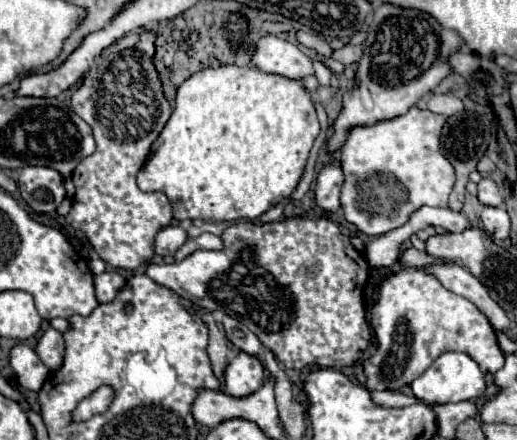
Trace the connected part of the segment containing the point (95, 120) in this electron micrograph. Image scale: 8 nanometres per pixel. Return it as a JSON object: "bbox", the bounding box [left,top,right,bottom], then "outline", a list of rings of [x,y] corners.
{"bbox":[65,29,173,271],"outline":[[[137,29],[137,31],[131,31],[125,37],[121,37],[119,41],[115,41],[101,53],[101,63],[95,65],[95,75],[85,75],[81,89],[75,91],[71,97],[71,109],[83,121],[87,121],[87,125],[93,129],[97,149],[93,155],[85,157],[77,165],[75,173],[79,175],[81,183],[75,183],[73,205],[71,205],[71,211],[65,217],[65,221],[73,229],[81,229],[87,235],[87,239],[95,247],[97,255],[105,263],[109,263],[111,267],[117,267],[117,269],[125,269],[125,271],[135,271],[137,267],[149,263],[155,257],[153,239],[155,239],[157,231],[167,227],[173,219],[171,203],[169,203],[167,195],[165,193],[145,193],[137,187],[137,181],[135,181],[139,169],[143,167],[143,163],[147,161],[147,157],[151,153],[151,145],[155,143],[155,139],[159,137],[159,133],[163,131],[163,127],[167,125],[167,121],[171,117],[171,105],[165,99],[161,77],[153,63],[155,41],[157,41],[157,33],[145,31],[145,29]]]}

